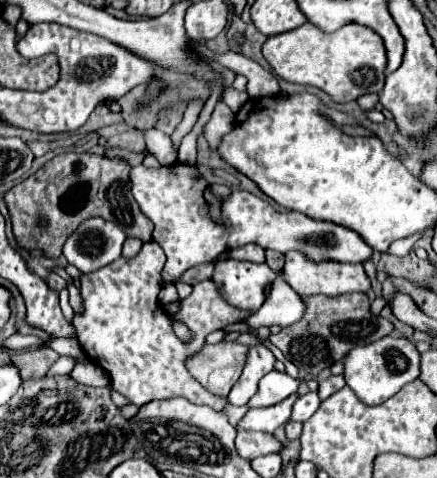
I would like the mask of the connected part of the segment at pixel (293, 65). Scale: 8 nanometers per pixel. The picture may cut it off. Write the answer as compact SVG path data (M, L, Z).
M313 23L273 35L263 45L263 55L275 75L299 85L313 85L331 95L335 103L355 101L365 93L381 93L385 83L387 55L381 37L369 27L349 23L335 33L325 33Z

